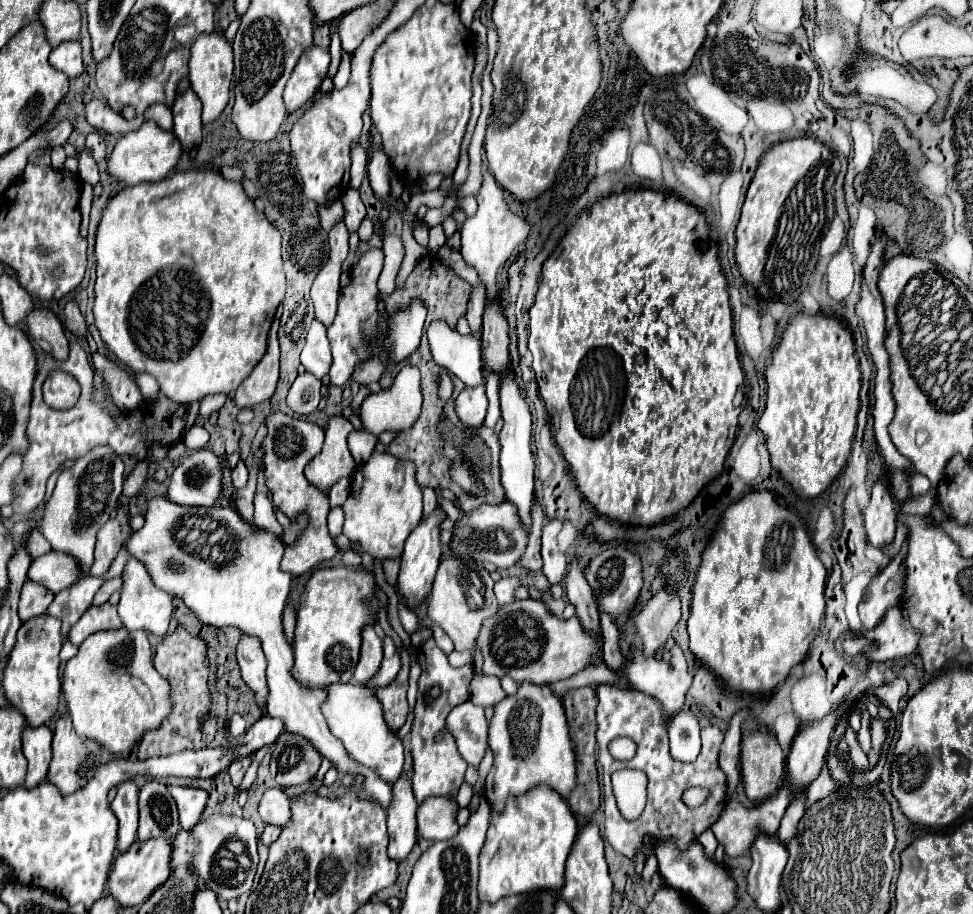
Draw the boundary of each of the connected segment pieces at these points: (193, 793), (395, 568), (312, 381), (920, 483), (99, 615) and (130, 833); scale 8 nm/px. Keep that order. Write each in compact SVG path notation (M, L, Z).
M169 786L171 796L177 802L179 808L179 820L185 830L195 828L195 824L201 820L201 814L207 806L209 794L199 788L187 788L187 786Z
M385 560L383 562L383 572L385 572L385 580L395 586L397 584L397 574L399 574L399 560Z
M305 372L299 374L289 390L287 404L297 414L311 414L317 410L317 404L321 400L321 380L317 380L313 374Z
M913 472L911 474L911 494L925 494L925 492L931 492L935 496L935 492L931 490L929 478L921 476L919 472Z
M105 602L103 606L91 606L79 618L79 622L69 632L69 640L79 646L93 632L109 630L109 628L121 628L121 626L123 626L123 622L121 622L121 618L117 614L117 608L113 604L109 604L109 602Z
M119 788L115 800L111 802L111 810L119 820L119 838L117 838L117 852L125 852L129 844L137 838L137 788Z

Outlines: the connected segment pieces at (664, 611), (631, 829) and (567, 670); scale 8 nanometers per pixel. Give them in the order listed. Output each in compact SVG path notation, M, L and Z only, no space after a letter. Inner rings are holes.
M667 592L655 594L635 616L635 628L643 640L643 648L649 656L655 656L665 640L671 636L671 630L681 618L679 598Z
M601 684L597 690L597 744L599 744L599 762L603 764L603 786L605 786L605 838L611 842L611 846L627 856L629 860L637 862L637 852L643 856L653 856L655 846L671 842L681 850L687 850L693 842L697 842L699 834L719 818L721 810L725 808L725 774L719 768L719 746L723 742L723 730L719 726L705 726L701 730L703 736L703 748L697 756L695 762L677 762L673 760L669 752L669 736L667 736L667 726L671 722L671 716L663 714L661 704L653 700L653 696L645 696L643 692L637 692L635 688L615 688L615 686L605 686ZM615 736L629 736L637 742L637 756L629 762L615 760L607 744ZM621 768L637 768L643 770L649 778L647 786L647 808L645 812L629 822L621 816L615 796L611 792L611 774L621 770ZM691 786L709 786L711 796L697 808L685 806L681 800L681 794L691 788ZM649 836L651 844L645 846L643 838Z
M533 598L507 604L503 608L499 608L499 612L495 616L485 620L479 640L477 640L477 648L483 650L483 658L485 658L483 672L485 674L495 674L497 678L511 676L517 682L533 682L533 684L551 684L557 680L565 680L565 678L573 676L575 672L583 670L585 666L591 666L593 658L601 652L601 644L589 632L583 630L577 616L573 616L569 620L555 618L545 610L543 602L533 600Z

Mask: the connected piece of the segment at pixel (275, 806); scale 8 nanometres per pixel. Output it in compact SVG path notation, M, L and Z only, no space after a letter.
M273 786L265 790L261 804L259 804L259 816L263 818L265 824L273 824L281 828L289 822L289 816L291 816L289 796L285 794L281 786Z

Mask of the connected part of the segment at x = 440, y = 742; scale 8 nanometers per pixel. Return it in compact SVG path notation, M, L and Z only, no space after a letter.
M429 638L417 652L417 662L421 666L419 692L413 708L413 728L411 728L411 754L413 754L413 792L417 802L423 804L429 796L455 798L459 786L465 780L467 764L461 758L457 744L451 734L441 734L445 728L447 714L461 702L469 700L469 682L473 676L473 666L453 668L447 662L447 654Z

